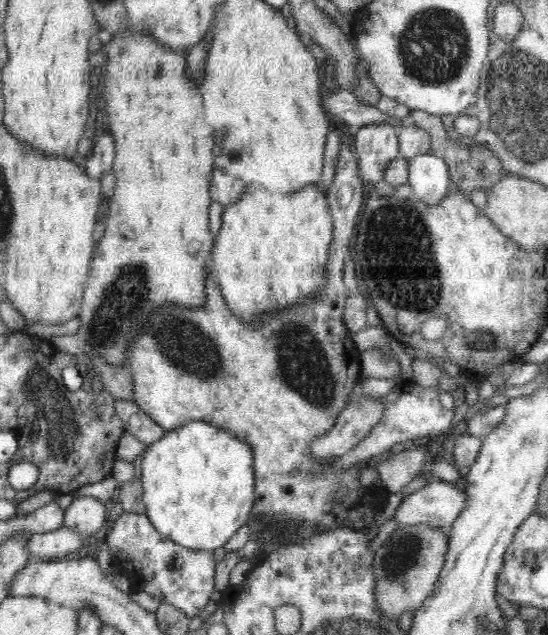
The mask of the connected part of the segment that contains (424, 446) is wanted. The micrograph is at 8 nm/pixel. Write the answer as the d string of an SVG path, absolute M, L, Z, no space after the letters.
M427 438L416 441L416 448L401 451L390 456L379 465L374 465L383 488L388 493L397 493L414 480L423 468L424 456L430 454Z

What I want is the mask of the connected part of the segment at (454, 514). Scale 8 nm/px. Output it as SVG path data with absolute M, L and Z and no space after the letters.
M431 479L426 486L402 500L393 519L400 527L427 524L436 528L450 528L460 516L465 498L462 484Z

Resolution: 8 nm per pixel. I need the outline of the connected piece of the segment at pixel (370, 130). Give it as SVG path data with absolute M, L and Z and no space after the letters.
M372 123L363 126L355 132L353 138L353 151L357 154L360 177L369 182L369 187L382 180L383 170L387 164L399 156L399 138L396 126L388 123Z

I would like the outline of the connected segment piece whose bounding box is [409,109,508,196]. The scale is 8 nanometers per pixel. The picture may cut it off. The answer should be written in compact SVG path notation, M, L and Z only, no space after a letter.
M410 109L409 121L425 130L431 138L431 150L430 152L437 157L440 157L446 161L449 177L454 185L454 190L462 192L470 196L474 190L482 190L485 194L488 194L496 184L507 176L506 169L502 167L502 163L498 156L488 149L484 145L474 145L465 147L460 143L457 143L453 138L450 138L448 131L443 125L440 116L434 116L424 110Z

